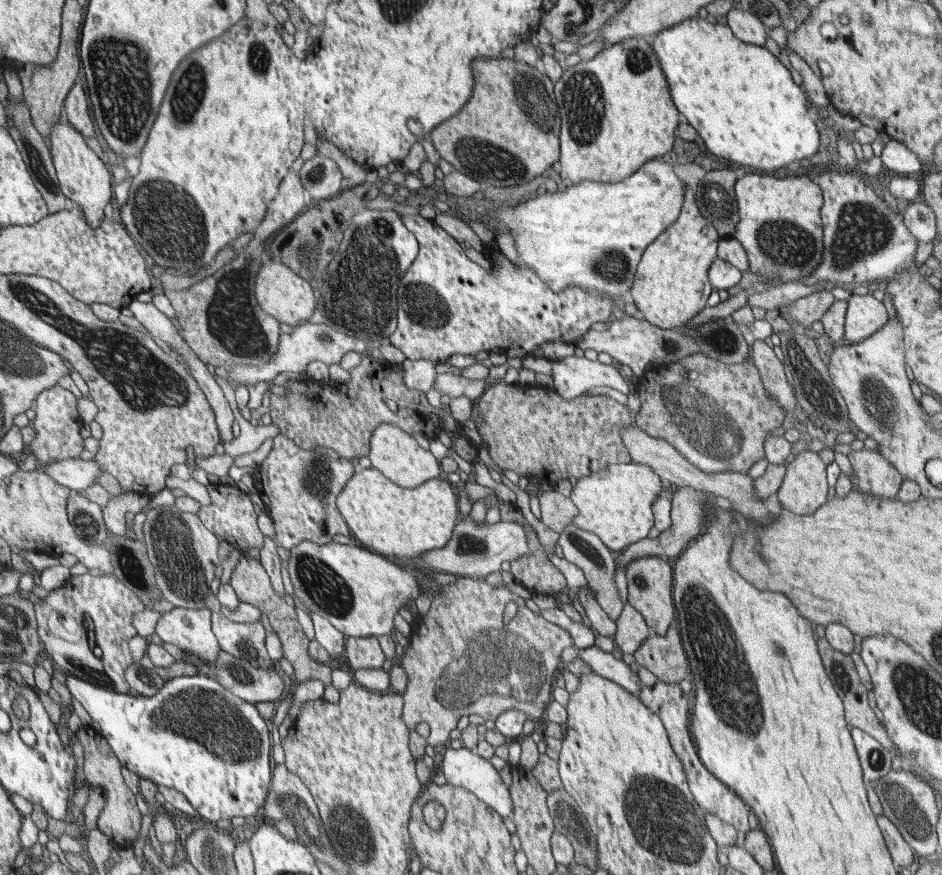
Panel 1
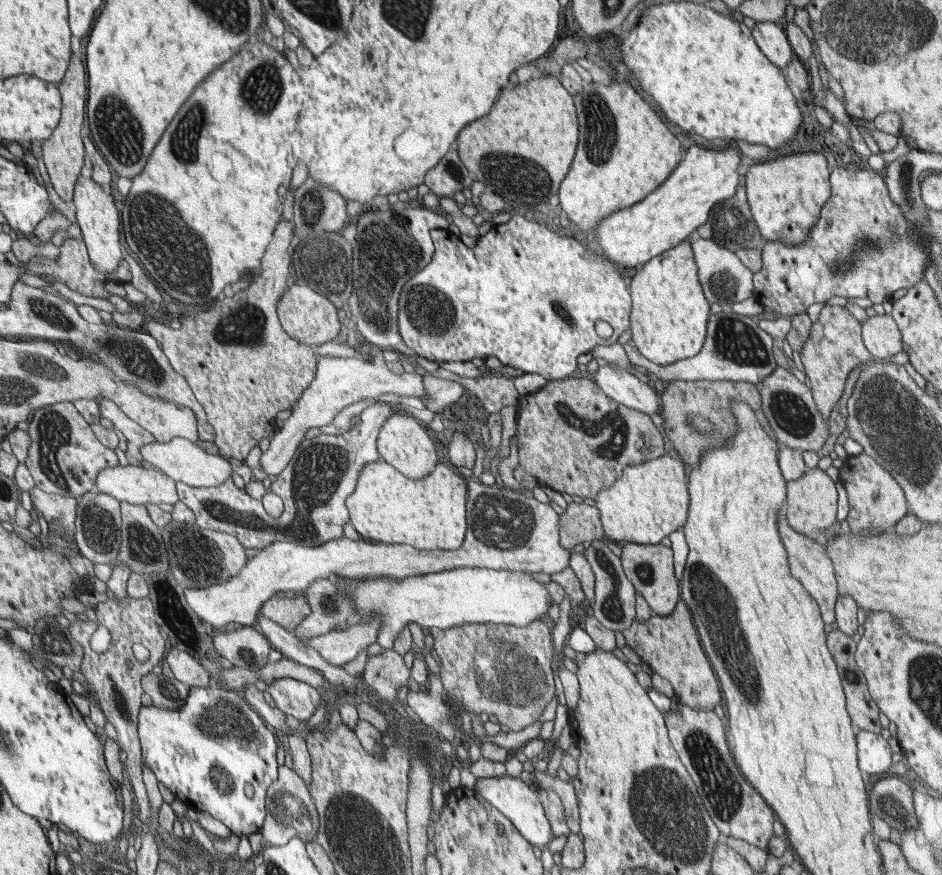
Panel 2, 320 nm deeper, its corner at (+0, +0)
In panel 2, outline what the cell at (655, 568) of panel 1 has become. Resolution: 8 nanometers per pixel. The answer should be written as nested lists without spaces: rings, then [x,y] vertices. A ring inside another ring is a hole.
[[[624,543],[621,546],[621,566],[625,577],[634,586],[636,592],[640,592],[645,598],[654,614],[666,616],[676,610],[680,600],[680,590],[674,578],[675,556],[672,556],[670,547],[664,544],[636,543]]]

